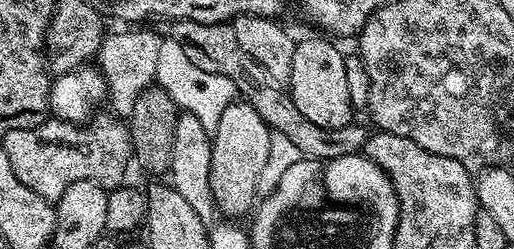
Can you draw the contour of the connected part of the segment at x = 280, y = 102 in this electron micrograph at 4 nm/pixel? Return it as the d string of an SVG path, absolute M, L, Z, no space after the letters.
M178 18L168 23L168 37L174 38L182 46L190 51L201 50L199 53L199 65L207 72L223 76L226 83L235 85L241 89L240 97L249 102L263 116L263 120L269 125L272 132L283 132L295 148L299 148L302 158L318 158L326 162L335 160L339 156L347 156L364 151L367 130L358 124L350 124L343 128L319 128L319 124L311 124L299 108L295 108L295 100L291 100L288 89L282 83L276 82L255 60L243 52L242 45L238 43L232 25L216 22L215 24L203 24Z

